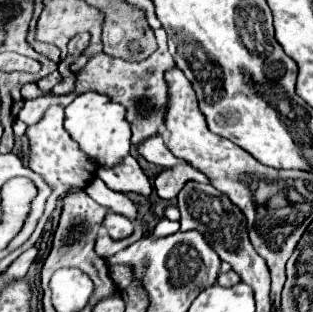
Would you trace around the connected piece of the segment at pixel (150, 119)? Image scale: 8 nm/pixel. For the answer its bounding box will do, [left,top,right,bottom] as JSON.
[18,27,176,147]

